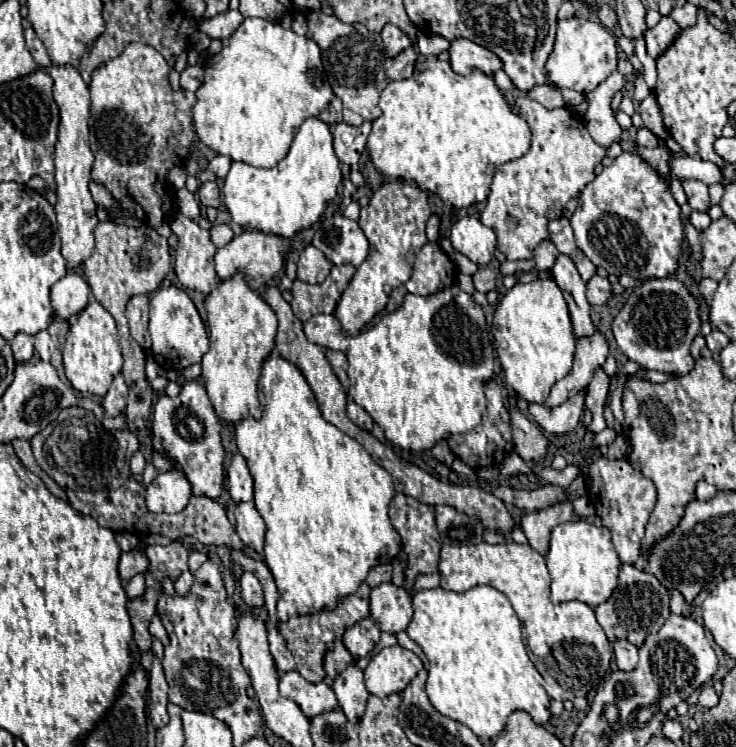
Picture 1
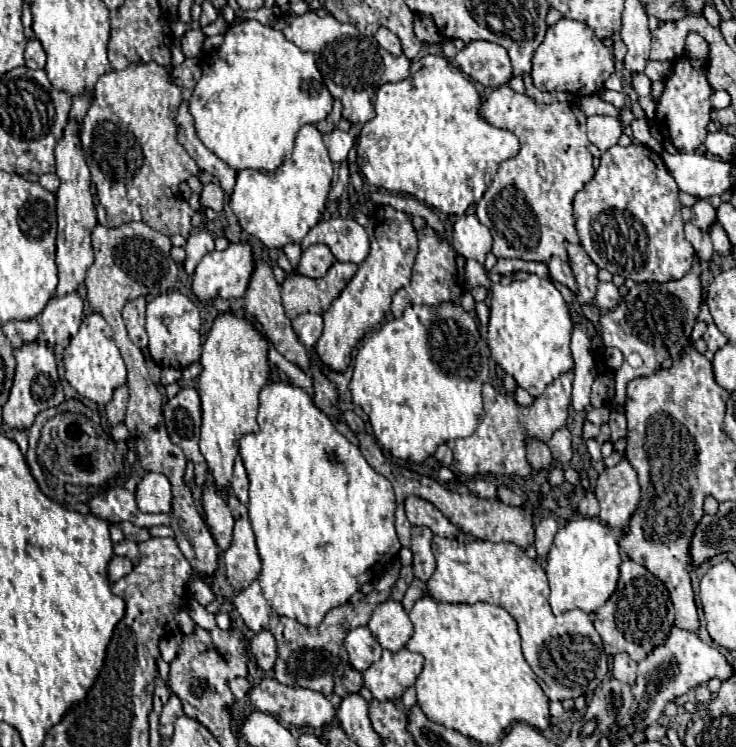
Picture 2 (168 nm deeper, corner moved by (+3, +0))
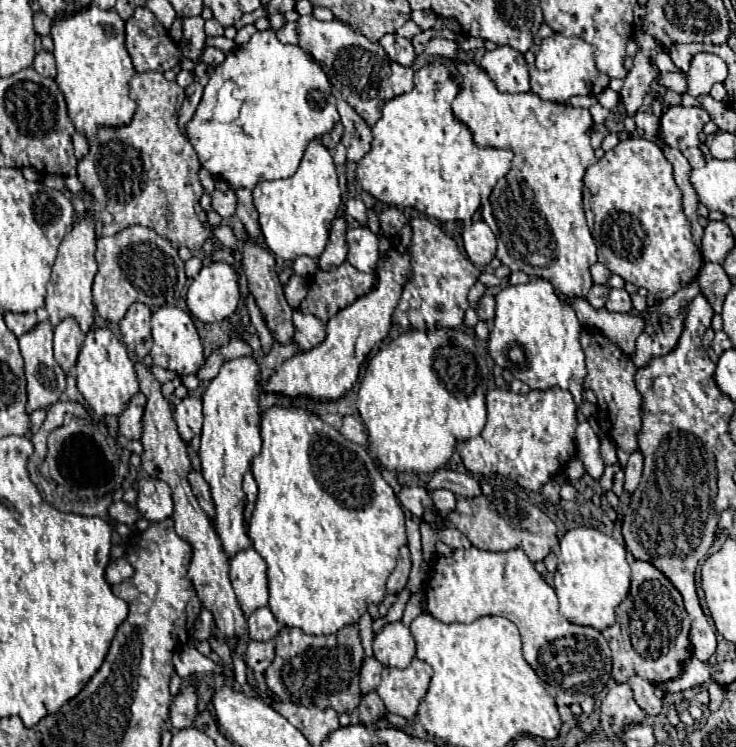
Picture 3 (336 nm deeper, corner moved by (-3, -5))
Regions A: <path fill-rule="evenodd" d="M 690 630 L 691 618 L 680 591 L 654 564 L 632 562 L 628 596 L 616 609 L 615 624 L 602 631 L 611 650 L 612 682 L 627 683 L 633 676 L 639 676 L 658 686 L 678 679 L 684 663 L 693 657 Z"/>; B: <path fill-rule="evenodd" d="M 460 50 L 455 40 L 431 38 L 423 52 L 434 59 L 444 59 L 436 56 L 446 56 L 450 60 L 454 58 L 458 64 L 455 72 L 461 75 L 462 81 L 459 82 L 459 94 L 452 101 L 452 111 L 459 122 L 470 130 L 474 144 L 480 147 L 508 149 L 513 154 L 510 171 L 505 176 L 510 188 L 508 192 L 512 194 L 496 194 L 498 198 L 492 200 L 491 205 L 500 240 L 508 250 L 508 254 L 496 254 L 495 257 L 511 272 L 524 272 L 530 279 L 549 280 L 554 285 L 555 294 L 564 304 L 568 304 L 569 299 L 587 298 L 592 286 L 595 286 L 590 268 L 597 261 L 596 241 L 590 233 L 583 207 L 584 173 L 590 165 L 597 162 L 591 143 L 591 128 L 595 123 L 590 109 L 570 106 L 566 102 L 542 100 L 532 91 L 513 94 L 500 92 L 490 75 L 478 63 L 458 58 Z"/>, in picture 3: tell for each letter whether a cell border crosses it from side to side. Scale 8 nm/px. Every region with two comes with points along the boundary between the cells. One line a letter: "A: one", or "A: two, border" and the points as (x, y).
A: one
B: one

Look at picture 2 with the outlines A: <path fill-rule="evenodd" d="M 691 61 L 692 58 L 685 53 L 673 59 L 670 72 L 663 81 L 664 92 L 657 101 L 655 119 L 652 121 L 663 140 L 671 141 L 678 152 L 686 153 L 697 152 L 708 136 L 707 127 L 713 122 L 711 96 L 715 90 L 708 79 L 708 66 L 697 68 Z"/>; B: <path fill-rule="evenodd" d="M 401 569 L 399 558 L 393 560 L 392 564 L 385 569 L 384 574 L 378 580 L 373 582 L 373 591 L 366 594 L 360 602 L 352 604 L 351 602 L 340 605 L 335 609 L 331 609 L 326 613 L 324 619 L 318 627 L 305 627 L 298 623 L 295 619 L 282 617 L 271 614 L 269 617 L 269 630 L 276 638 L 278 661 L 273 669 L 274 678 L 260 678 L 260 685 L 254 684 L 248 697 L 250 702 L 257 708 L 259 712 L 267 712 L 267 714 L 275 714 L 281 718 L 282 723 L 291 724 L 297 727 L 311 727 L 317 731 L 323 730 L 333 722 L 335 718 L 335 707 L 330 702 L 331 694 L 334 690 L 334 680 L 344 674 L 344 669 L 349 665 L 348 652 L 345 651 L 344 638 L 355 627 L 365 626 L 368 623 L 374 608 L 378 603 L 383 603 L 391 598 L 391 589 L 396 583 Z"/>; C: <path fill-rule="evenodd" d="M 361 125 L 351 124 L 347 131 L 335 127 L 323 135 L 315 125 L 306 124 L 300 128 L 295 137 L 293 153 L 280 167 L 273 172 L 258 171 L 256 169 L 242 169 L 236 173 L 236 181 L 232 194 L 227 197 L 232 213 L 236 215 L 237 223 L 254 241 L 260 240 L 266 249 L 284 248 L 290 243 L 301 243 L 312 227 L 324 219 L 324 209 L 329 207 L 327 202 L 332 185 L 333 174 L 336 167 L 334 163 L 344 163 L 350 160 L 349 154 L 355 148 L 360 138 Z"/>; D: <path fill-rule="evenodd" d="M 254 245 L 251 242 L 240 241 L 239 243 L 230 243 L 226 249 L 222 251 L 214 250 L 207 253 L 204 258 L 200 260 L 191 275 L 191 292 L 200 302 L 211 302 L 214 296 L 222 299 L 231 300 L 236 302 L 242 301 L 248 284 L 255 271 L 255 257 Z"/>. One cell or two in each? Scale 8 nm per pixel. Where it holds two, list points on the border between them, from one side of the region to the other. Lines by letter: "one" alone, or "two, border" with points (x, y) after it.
A: one
B: two, border (274, 678), (290, 686), (312, 688), (329, 698)
C: two, border (324, 135), (324, 144), (327, 148), (329, 159), (333, 163)
D: one

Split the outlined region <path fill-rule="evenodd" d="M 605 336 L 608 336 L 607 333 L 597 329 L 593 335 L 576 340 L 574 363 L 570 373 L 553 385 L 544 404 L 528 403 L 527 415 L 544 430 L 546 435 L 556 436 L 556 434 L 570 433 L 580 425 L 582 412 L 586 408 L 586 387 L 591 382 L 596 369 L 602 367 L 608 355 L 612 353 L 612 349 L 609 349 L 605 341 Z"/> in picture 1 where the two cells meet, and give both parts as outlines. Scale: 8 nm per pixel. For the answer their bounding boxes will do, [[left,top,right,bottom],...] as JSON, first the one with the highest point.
[[545,329,612,408],[527,389,586,435]]

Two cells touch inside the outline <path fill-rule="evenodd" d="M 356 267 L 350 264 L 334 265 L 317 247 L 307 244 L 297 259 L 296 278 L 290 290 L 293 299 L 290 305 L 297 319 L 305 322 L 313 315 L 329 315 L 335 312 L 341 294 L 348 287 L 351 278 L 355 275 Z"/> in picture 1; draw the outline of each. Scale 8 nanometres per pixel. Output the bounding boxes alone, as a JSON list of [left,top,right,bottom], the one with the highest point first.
[[296,244,332,283],[290,265,355,322]]

